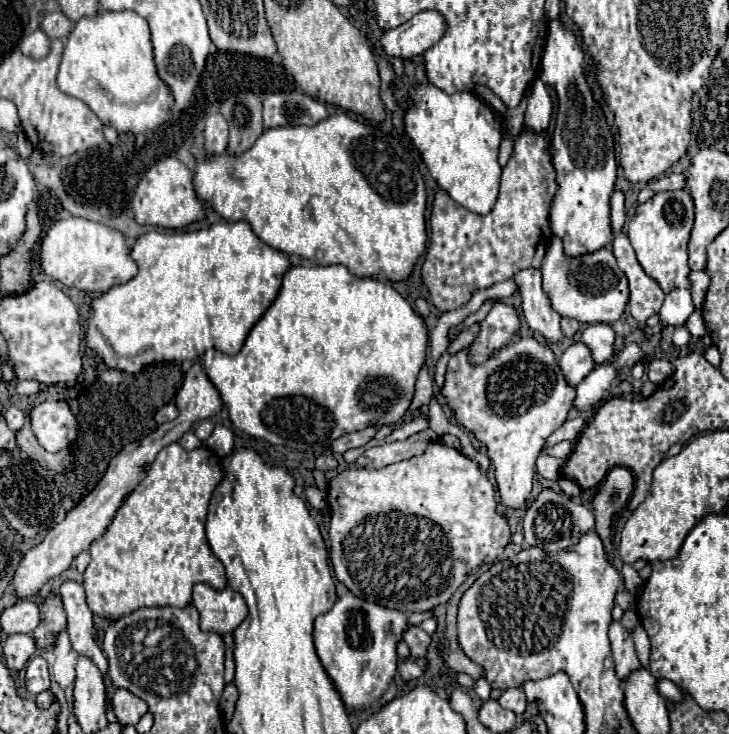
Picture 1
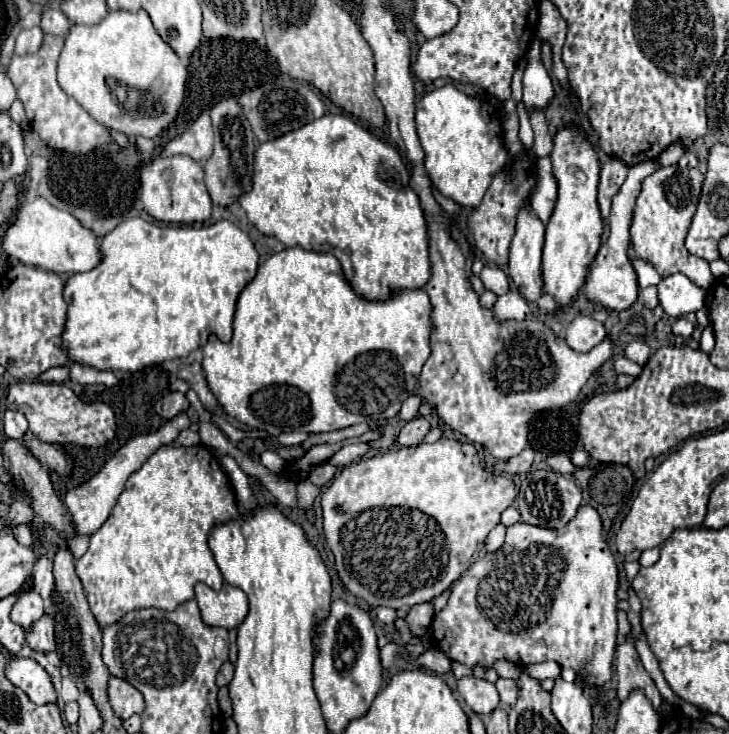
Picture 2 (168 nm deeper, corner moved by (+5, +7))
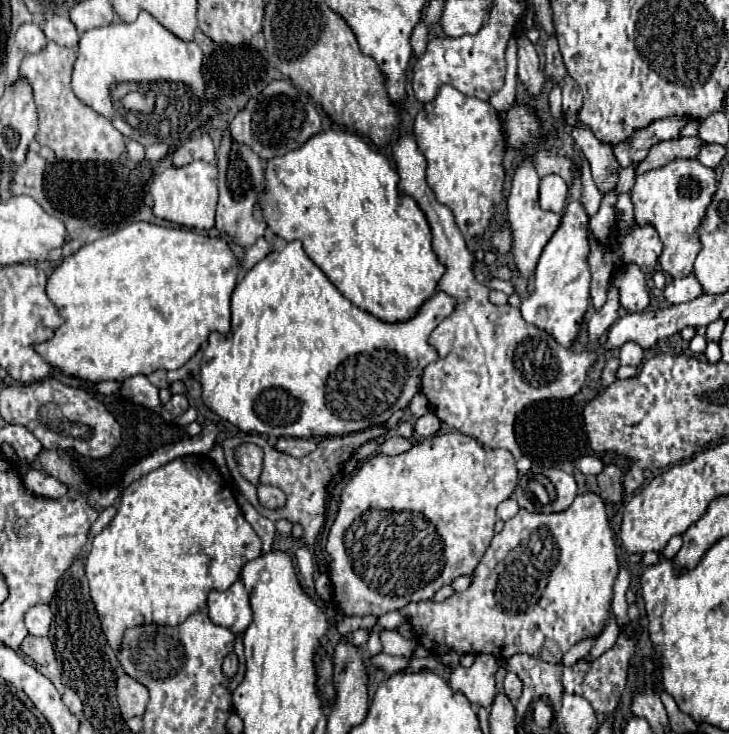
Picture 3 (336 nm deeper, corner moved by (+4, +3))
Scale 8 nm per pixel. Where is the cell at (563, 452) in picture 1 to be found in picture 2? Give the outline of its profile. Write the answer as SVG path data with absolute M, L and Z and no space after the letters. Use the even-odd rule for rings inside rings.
M527 447L527 449L523 449L517 457L511 457L506 462L496 463L493 466L493 471L497 473L525 473L525 471L529 471L529 467L531 467L531 463L533 463L533 457L535 457L535 453L533 453L533 449L531 447Z

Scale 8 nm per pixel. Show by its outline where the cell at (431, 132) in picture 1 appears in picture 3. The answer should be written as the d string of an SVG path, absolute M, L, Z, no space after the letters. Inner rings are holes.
M442 85L434 101L426 103L416 115L414 137L428 161L426 181L430 189L436 199L454 213L475 260L482 262L484 253L480 239L490 225L494 209L504 199L502 189L506 173L502 161L506 153L506 137L498 111L490 103L468 97L452 85Z

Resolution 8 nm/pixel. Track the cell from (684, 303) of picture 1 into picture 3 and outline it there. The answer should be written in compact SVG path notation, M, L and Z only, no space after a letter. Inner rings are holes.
M694 273L690 277L684 277L684 279L672 279L664 287L664 297L672 305L694 301L700 295L702 295L702 287L700 287L698 279L694 277Z

